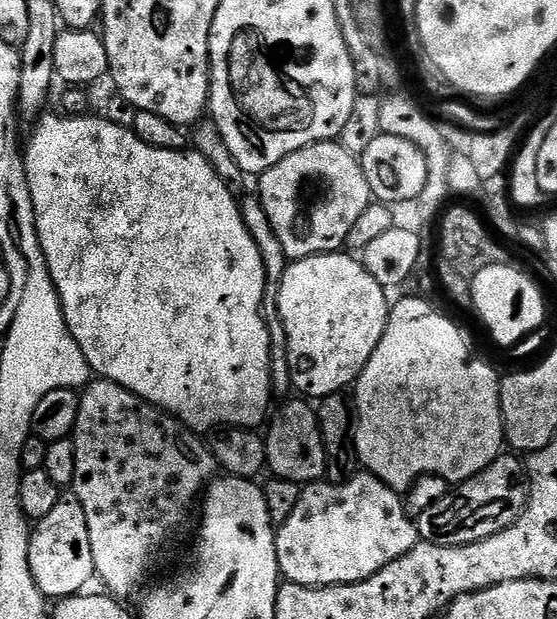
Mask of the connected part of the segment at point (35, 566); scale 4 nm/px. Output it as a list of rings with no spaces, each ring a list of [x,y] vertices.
[[[62,496],[59,504],[49,515],[43,516],[32,527],[29,536],[29,571],[35,584],[43,591],[46,599],[60,600],[70,598],[72,594],[80,594],[86,589],[89,581],[94,581],[95,559],[91,556],[91,539],[87,533],[87,515],[83,513],[83,504],[72,496]]]

